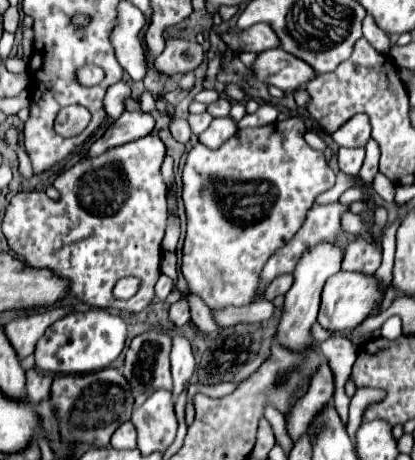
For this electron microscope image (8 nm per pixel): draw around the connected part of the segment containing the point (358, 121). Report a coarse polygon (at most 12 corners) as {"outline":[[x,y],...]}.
{"outline":[[365,114],[353,116],[333,134],[341,148],[363,148],[371,138]]}

